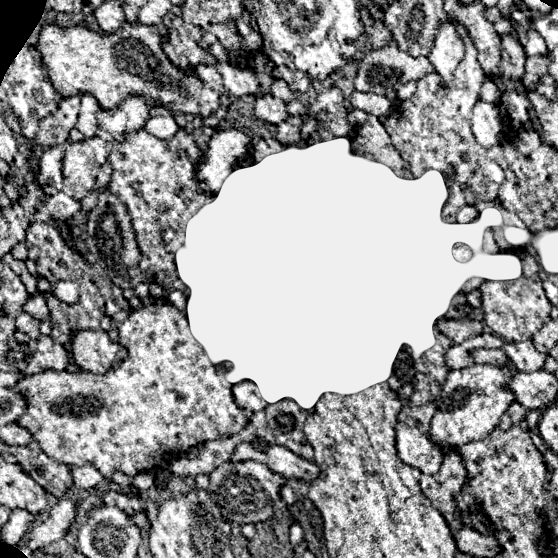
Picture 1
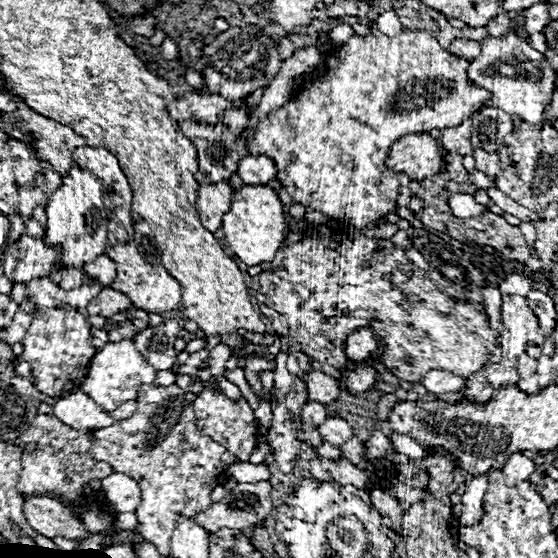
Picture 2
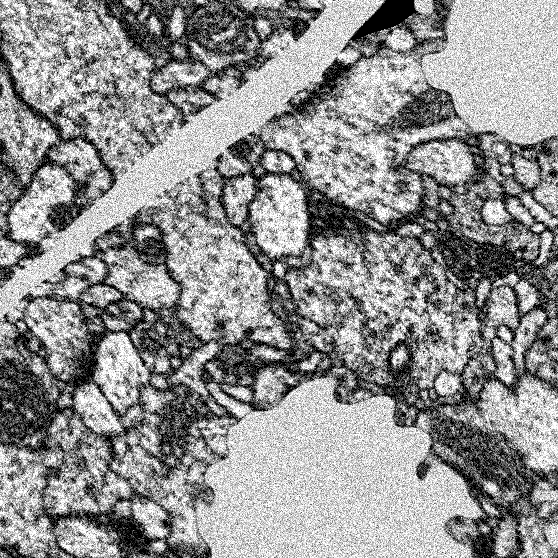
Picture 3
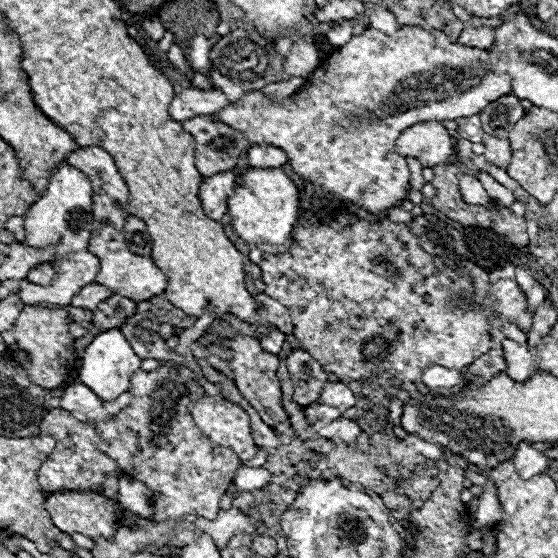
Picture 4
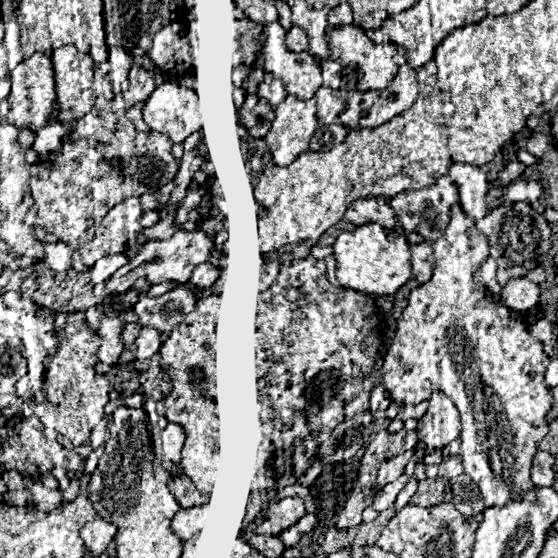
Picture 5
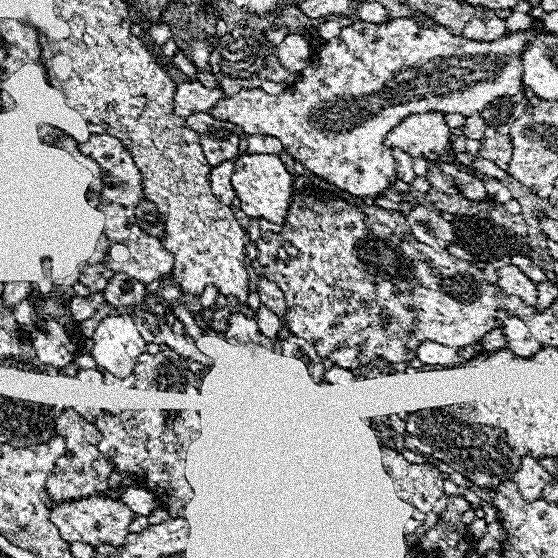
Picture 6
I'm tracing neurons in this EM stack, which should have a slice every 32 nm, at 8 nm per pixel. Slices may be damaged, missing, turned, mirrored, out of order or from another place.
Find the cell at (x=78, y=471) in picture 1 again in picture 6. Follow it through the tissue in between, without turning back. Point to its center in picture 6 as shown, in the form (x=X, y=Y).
(x=369, y=11)

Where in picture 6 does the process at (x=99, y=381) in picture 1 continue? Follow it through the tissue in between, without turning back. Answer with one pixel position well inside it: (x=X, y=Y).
(x=330, y=120)

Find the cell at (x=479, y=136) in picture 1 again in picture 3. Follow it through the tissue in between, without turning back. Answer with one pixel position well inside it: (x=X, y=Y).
(x=150, y=519)

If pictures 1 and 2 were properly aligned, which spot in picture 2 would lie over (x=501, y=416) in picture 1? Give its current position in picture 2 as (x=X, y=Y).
(x=47, y=219)

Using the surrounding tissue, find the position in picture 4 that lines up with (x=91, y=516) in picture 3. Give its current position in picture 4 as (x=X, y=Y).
(x=83, y=494)

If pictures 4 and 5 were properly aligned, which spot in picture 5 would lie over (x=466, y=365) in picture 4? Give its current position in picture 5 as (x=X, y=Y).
(x=184, y=469)

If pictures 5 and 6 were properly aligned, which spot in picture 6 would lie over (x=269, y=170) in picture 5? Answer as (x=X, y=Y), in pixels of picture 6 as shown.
(x=176, y=278)

